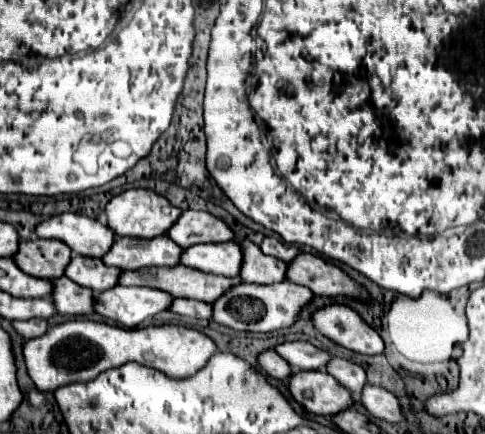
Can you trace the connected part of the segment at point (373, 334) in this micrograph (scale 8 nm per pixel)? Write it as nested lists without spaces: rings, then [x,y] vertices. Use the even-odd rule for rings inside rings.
[[[346,304],[322,306],[312,312],[310,322],[316,332],[352,352],[382,354],[384,350],[380,334],[354,308]]]

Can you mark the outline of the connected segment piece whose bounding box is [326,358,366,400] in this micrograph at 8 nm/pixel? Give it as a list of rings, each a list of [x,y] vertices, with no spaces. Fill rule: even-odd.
[[[332,358],[326,364],[326,372],[334,376],[344,388],[348,388],[356,400],[360,398],[360,392],[366,384],[366,372],[358,364],[344,358]]]

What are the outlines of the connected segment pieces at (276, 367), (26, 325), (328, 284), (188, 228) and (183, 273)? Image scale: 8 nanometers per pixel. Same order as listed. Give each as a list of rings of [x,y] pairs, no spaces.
[[[266,350],[266,352],[258,354],[258,364],[268,376],[272,376],[276,380],[286,380],[290,376],[290,366],[274,350]]]
[[[34,318],[34,320],[22,320],[22,322],[20,322],[20,320],[14,320],[12,326],[14,326],[14,330],[16,330],[24,340],[42,336],[42,334],[48,330],[48,322],[46,322],[46,320],[38,320],[38,318]]]
[[[302,252],[292,262],[288,262],[286,280],[306,286],[314,294],[320,294],[320,296],[336,298],[342,294],[342,296],[368,298],[366,290],[358,286],[346,272],[326,262],[324,258],[316,254],[308,254],[308,252]]]
[[[184,210],[172,228],[166,230],[166,236],[182,248],[202,242],[230,242],[234,238],[232,230],[220,218],[200,210]]]
[[[182,264],[178,266],[152,266],[152,268],[140,268],[140,270],[124,270],[118,276],[118,284],[122,286],[150,286],[168,292],[174,298],[194,298],[202,302],[214,302],[230,284],[238,284],[240,278],[226,278],[226,276],[214,276],[206,272],[198,272],[194,268],[186,268]]]

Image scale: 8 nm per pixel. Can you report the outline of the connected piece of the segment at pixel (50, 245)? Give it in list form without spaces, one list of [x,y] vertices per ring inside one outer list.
[[[60,240],[20,242],[18,252],[12,256],[12,260],[22,272],[44,280],[62,276],[70,258],[72,250]]]

